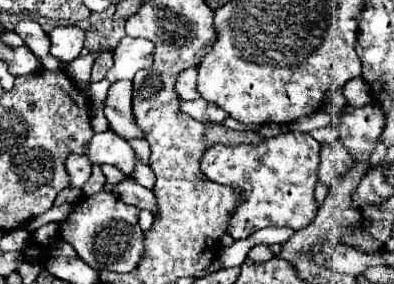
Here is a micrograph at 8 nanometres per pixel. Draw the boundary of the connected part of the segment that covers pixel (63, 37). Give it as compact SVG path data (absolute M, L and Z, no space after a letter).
M58 25L50 33L50 55L56 59L70 63L76 59L84 47L84 31L76 25Z

